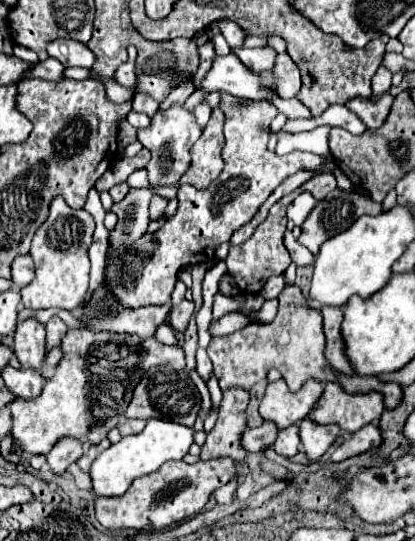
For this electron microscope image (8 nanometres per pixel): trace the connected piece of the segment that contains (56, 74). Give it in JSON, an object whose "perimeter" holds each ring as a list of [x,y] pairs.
{"perimeter":[[[49,57],[47,61],[39,63],[37,69],[33,69],[33,73],[29,73],[29,77],[41,77],[47,81],[61,81],[65,75],[65,65],[59,63],[55,57]]]}

